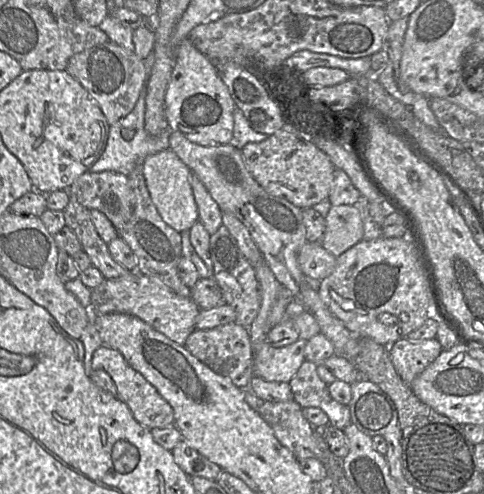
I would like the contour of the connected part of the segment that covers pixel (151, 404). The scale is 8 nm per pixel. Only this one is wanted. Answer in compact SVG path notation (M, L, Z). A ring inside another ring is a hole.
M100 346L93 353L92 368L104 370L110 375L117 390L117 398L129 407L133 417L140 425L152 430L174 424L174 412L170 404L158 393L155 387L127 363L119 351L107 346Z

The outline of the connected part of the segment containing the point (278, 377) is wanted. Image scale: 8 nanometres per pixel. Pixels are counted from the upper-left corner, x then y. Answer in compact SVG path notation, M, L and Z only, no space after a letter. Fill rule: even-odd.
M298 339L293 344L274 348L268 340L254 356L254 376L268 382L287 382L295 376L305 361L307 340Z

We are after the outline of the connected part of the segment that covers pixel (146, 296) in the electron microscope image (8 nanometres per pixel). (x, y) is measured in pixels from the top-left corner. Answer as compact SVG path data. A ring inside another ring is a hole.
M138 271L126 276L105 279L99 286L91 289L92 315L124 313L140 318L172 341L183 345L187 337L196 329L199 306L191 297L182 297L157 279Z

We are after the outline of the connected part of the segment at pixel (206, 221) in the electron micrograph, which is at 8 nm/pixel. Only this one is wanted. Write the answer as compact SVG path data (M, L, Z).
M193 172L190 175L190 184L198 209L199 221L212 235L223 225L222 211L207 188Z

